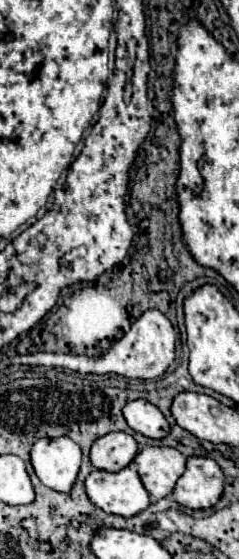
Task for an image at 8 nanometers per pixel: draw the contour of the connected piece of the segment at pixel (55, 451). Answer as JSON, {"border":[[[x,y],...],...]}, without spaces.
{"border":[[[68,437],[40,439],[34,443],[32,467],[38,479],[60,493],[68,493],[80,471],[80,447]]]}

